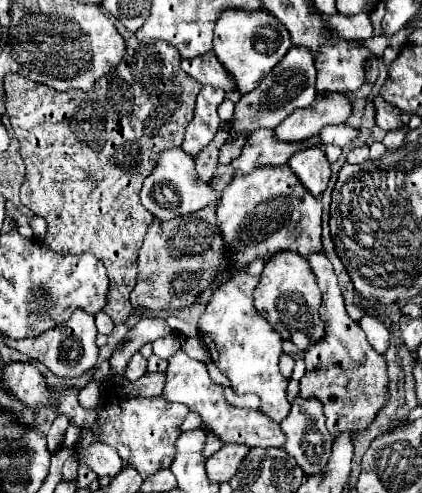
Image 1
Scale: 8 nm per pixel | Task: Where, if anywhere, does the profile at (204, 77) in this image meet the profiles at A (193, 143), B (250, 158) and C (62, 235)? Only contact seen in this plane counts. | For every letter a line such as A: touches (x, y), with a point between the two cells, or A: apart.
A: touches (218, 86)
B: apart
C: touches (189, 74)

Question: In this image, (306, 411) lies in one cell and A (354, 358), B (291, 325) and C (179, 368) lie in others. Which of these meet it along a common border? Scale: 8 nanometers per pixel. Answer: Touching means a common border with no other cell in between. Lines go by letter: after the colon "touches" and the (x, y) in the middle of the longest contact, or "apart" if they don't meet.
A: touches (322, 412)
B: apart
C: touches (283, 435)

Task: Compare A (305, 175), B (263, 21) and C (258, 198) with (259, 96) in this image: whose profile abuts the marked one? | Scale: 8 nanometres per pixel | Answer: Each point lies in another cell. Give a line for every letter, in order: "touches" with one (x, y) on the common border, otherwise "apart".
A: apart
B: touches (267, 74)
C: apart

